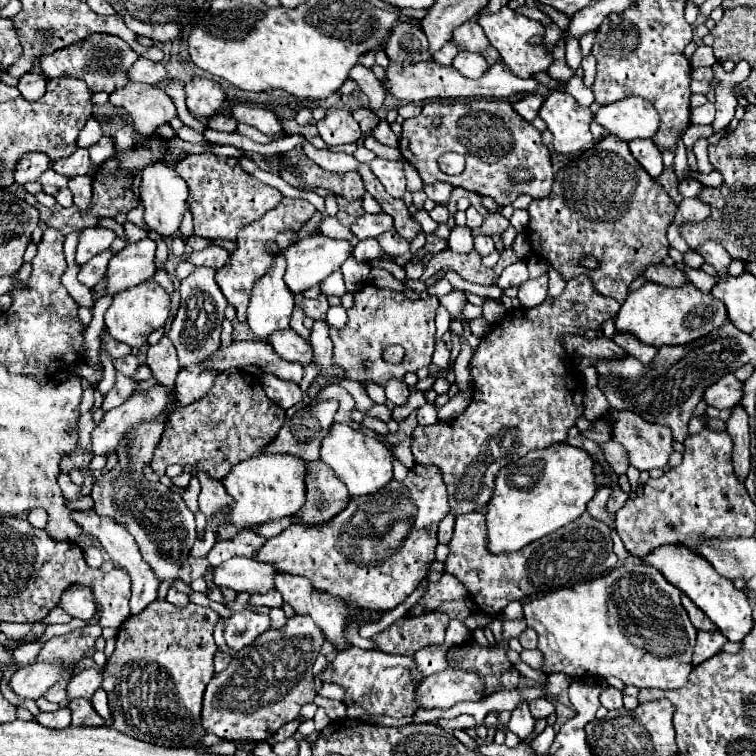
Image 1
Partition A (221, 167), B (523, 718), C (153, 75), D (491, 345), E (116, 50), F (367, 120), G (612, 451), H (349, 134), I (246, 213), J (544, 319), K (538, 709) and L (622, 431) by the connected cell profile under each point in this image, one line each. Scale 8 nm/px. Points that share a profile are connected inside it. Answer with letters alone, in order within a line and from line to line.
A I
B
C
D J
E
F
G
H
K
L

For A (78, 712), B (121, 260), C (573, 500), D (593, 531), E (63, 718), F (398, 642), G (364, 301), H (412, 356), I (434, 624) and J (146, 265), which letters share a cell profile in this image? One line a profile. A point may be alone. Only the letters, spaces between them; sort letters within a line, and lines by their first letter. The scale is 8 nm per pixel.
A
B J
C
D
E
F I
G H

